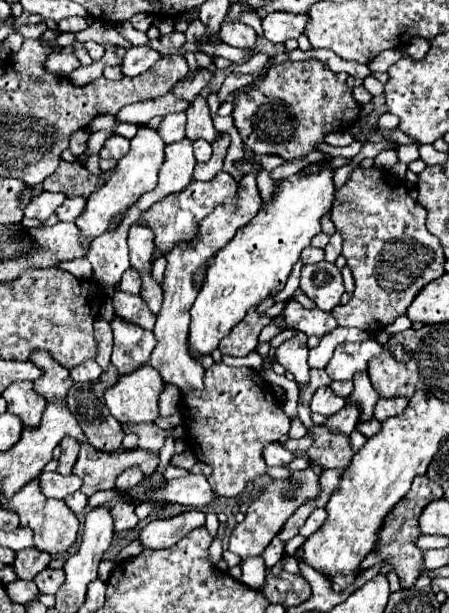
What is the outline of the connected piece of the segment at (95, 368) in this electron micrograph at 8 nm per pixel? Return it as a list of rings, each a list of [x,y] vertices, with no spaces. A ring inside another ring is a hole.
[[[86,360],[80,366],[70,370],[70,378],[74,382],[94,382],[100,378],[100,374],[102,374],[102,368],[94,360]]]

